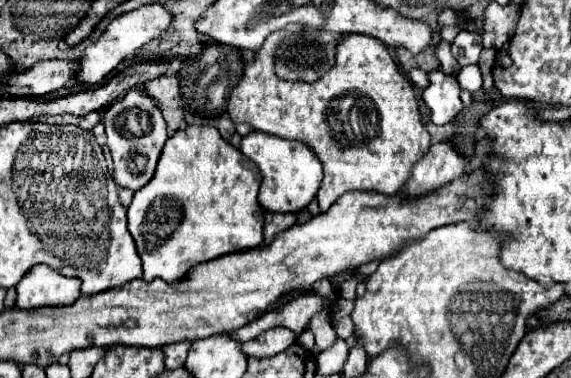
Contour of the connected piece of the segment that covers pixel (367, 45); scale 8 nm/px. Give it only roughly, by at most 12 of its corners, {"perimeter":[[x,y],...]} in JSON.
{"perimeter":[[270,34],[228,100],[234,124],[318,156],[326,212],[396,194],[428,152],[410,80],[346,36],[320,80],[274,74]]}

